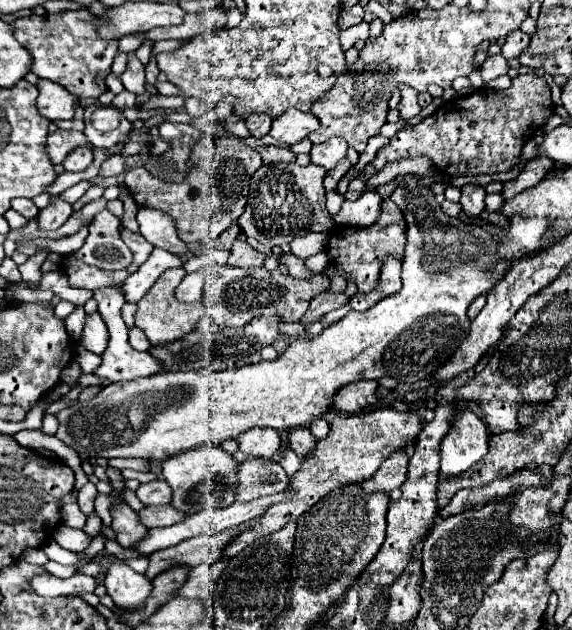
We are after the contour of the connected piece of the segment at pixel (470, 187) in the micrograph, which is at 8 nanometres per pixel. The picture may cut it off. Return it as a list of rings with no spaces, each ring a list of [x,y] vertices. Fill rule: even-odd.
[[[466,184],[462,186],[462,198],[460,198],[460,204],[462,204],[462,212],[470,218],[476,218],[484,212],[484,188],[478,186],[478,184]]]

